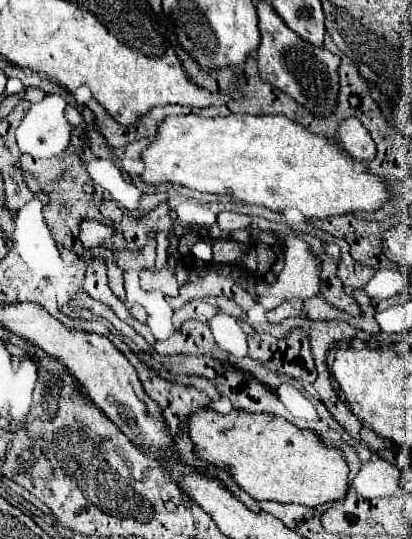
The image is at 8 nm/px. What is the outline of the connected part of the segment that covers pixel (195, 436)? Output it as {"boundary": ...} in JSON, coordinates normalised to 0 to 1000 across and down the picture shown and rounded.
{"boundary":[[[478,759],[454,777],[454,807],[468,818],[468,840],[478,852],[561,878],[570,896],[624,929],[731,933],[745,941],[769,941],[837,922],[847,870],[837,855],[828,855],[828,840],[818,840],[818,833],[789,833],[789,826],[779,826],[779,818],[769,818],[760,803],[721,796],[687,774],[648,766],[600,766],[575,759],[551,770],[532,770],[512,759]]]}

